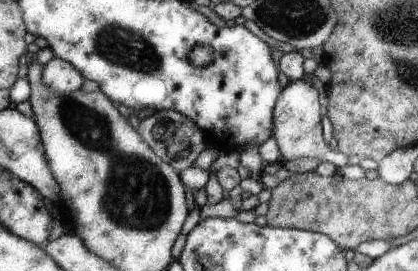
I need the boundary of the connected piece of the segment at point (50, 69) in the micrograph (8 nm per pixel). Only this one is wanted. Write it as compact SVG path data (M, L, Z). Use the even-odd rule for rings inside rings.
M53 57L45 65L42 79L52 92L71 95L80 90L85 81L85 76L65 59Z

